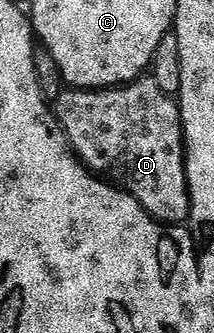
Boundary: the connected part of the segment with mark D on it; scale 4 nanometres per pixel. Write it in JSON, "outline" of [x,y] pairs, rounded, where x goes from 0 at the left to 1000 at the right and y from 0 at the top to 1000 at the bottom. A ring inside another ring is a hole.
{"outline":[[[706,225],[603,243],[528,267],[294,264],[271,294],[248,294],[243,324],[290,390],[346,447],[364,480],[425,520],[509,535],[556,568],[584,568],[776,676],[850,676],[888,658],[888,565],[869,535],[869,420],[850,390],[850,339],[832,306],[757,270],[757,255]]]}

